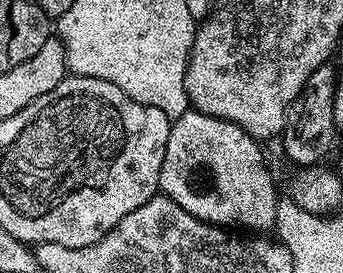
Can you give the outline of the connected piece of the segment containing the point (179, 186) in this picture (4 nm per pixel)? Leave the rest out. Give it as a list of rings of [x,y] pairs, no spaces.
[[[187,111],[170,124],[160,192],[200,221],[247,227],[257,233],[272,230],[277,221],[279,194],[258,145],[256,138],[237,124]]]

